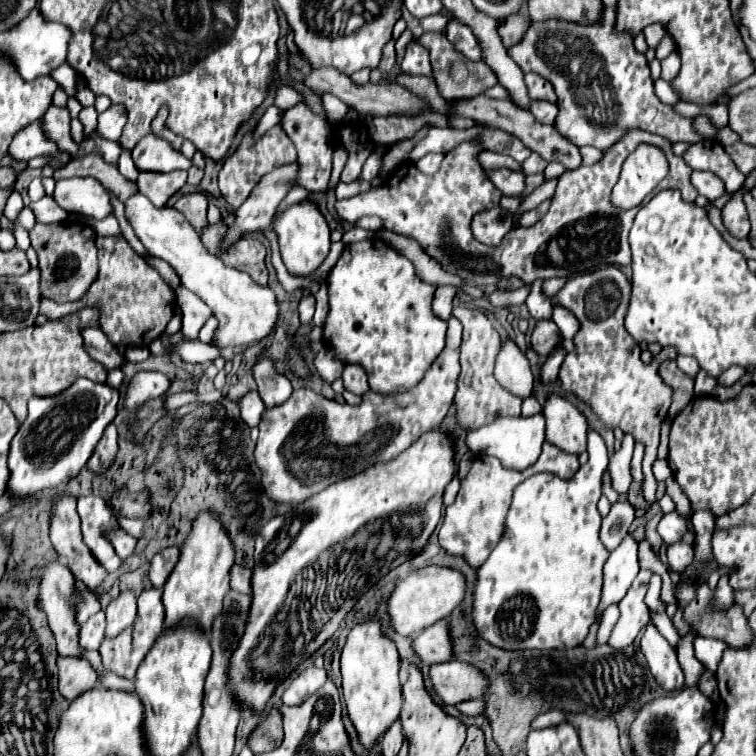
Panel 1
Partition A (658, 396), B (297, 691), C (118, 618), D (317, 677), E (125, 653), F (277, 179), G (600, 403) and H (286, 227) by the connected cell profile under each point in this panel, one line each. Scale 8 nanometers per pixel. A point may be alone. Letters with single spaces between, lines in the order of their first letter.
A G
B D
C
E
F
H

